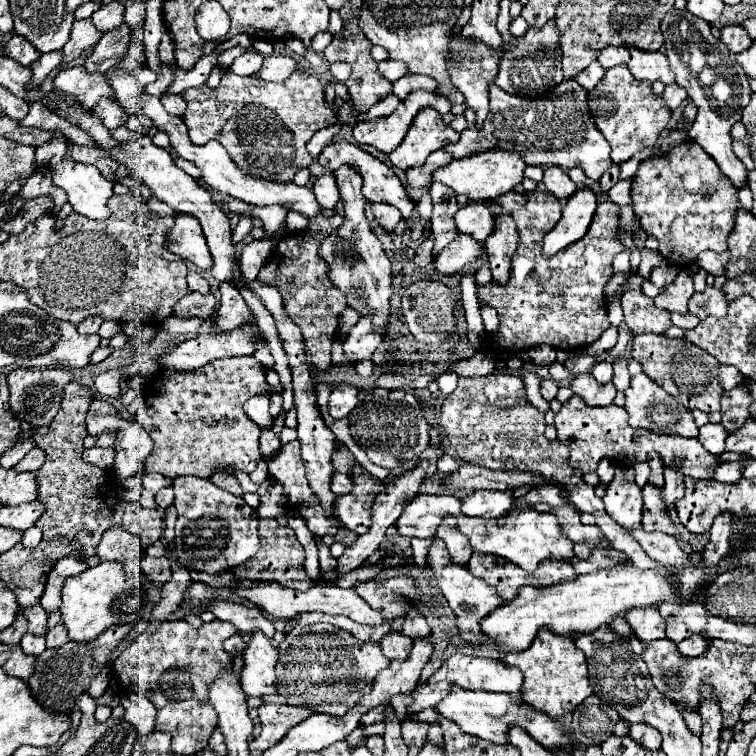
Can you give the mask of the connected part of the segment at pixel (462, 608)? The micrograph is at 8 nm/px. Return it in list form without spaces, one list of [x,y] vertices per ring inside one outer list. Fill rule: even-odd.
[[[434,540],[434,544],[430,546],[430,552],[428,552],[428,566],[430,570],[434,572],[434,578],[440,586],[440,590],[444,592],[446,600],[448,600],[448,606],[452,608],[454,616],[456,616],[456,626],[458,626],[458,632],[460,632],[460,638],[466,642],[466,644],[472,644],[472,646],[480,646],[484,644],[488,638],[482,634],[480,630],[480,620],[484,620],[488,614],[492,614],[498,606],[504,604],[504,600],[496,594],[496,590],[492,586],[488,586],[484,580],[476,578],[470,570],[462,568],[458,564],[454,564],[448,556],[448,548],[442,540]]]

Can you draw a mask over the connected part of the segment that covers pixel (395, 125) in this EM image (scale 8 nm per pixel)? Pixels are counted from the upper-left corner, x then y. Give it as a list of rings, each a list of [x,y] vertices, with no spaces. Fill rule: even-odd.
[[[412,90],[406,96],[406,100],[402,100],[390,116],[358,122],[354,128],[354,140],[362,146],[374,146],[380,152],[390,154],[392,150],[396,150],[400,146],[414,116],[422,108],[434,108],[440,114],[448,114],[452,104],[446,96],[438,94],[436,90],[432,90],[432,92]]]

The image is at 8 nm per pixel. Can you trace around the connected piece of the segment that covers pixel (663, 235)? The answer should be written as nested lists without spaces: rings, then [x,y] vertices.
[[[686,140],[656,158],[640,162],[632,184],[632,200],[642,228],[648,232],[648,236],[654,236],[658,240],[658,252],[665,260],[680,267],[694,262],[696,256],[704,250],[724,252],[726,238],[734,226],[736,210],[740,208],[738,192],[732,192],[732,184],[724,180],[724,174],[720,172],[720,168],[716,168],[716,162],[692,140]]]

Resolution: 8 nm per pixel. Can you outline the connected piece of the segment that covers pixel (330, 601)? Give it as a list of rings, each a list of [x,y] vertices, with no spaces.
[[[258,582],[250,588],[242,588],[242,586],[236,586],[232,584],[232,592],[248,602],[252,602],[254,606],[262,608],[266,614],[274,616],[274,618],[292,618],[292,616],[298,616],[302,612],[326,612],[326,614],[342,614],[358,624],[368,624],[368,626],[376,626],[376,624],[382,624],[384,618],[380,616],[380,612],[376,612],[374,608],[370,608],[356,592],[352,590],[344,590],[344,588],[338,588],[338,586],[318,586],[314,584],[310,590],[306,592],[300,592],[300,590],[292,590],[292,588],[284,588],[276,582]]]

